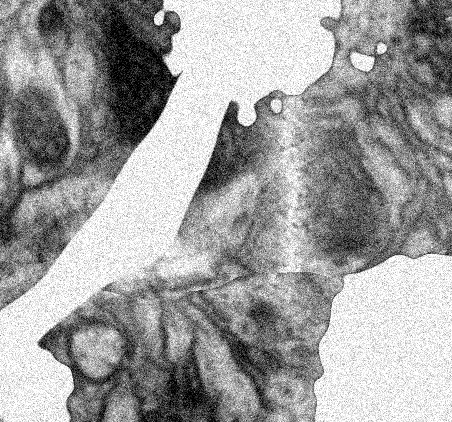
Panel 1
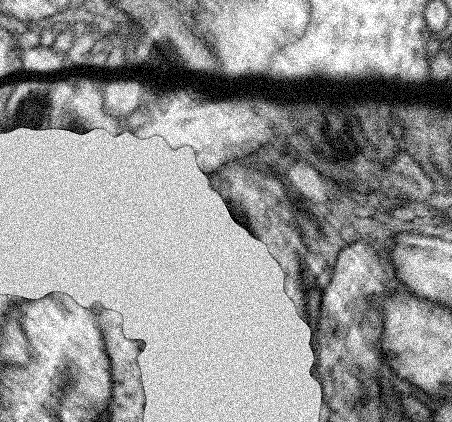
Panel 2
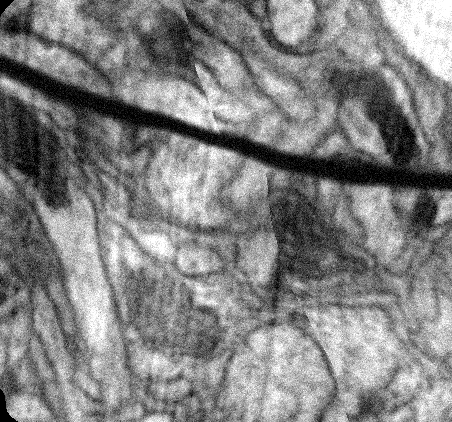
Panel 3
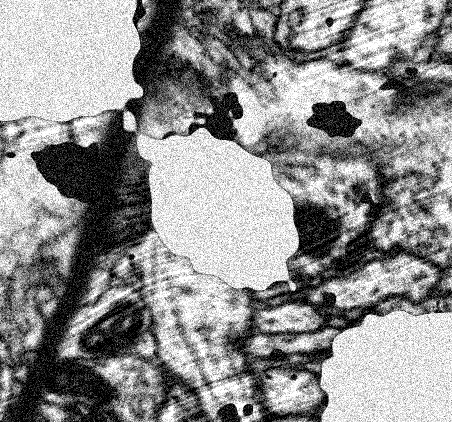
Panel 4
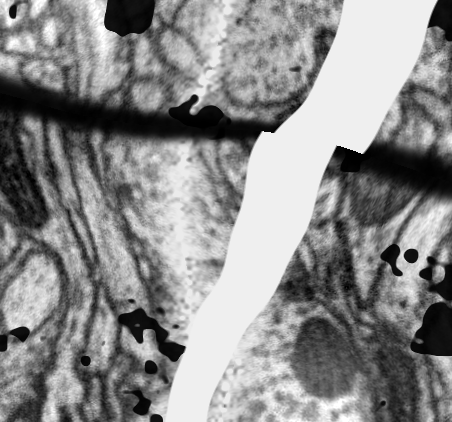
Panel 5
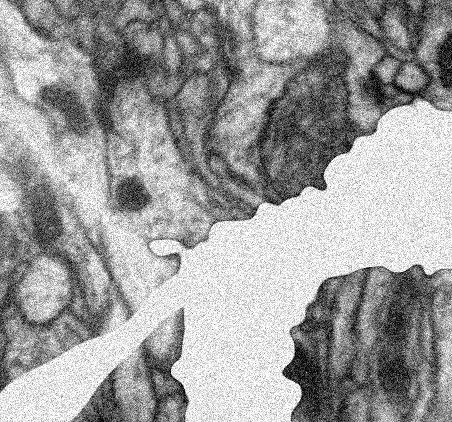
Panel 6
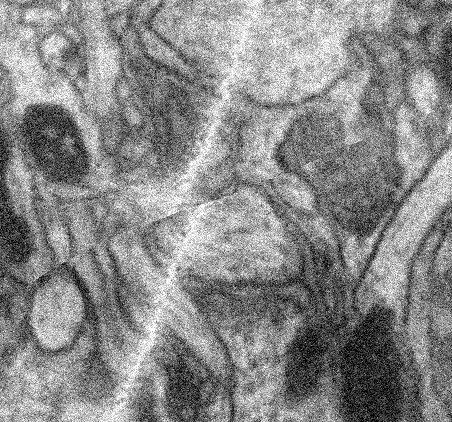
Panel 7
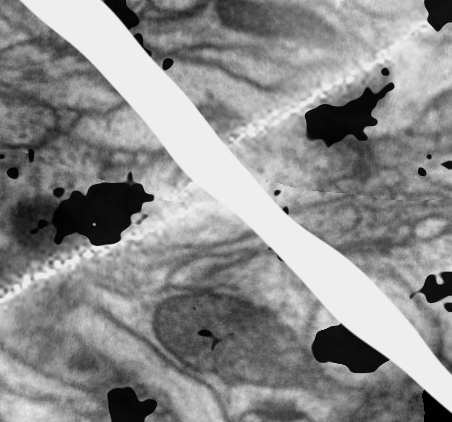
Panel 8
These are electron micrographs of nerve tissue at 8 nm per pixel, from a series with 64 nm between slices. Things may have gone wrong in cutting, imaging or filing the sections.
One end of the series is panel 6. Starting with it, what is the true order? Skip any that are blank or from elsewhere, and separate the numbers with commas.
6, 8, 5, 7, 3, 1, 4, 2

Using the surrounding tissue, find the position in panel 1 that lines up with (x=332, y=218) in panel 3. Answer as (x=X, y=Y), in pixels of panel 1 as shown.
(x=110, y=82)

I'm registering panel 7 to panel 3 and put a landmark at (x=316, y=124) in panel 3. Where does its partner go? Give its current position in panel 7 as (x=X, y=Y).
(x=52, y=218)

